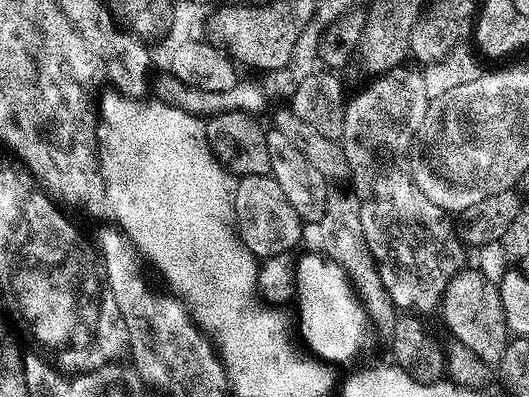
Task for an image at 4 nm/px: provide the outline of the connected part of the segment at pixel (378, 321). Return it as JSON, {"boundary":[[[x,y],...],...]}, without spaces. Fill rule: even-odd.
{"boundary":[[[340,188],[329,189],[326,200],[326,212],[318,223],[320,230],[320,246],[324,257],[334,260],[346,272],[346,276],[352,282],[364,309],[367,310],[369,319],[384,336],[391,335],[394,324],[398,317],[395,304],[390,300],[386,288],[382,284],[382,276],[372,261],[372,254],[366,248],[366,242],[362,236],[362,216],[360,215],[360,203],[356,201],[351,193],[343,194]]]}

